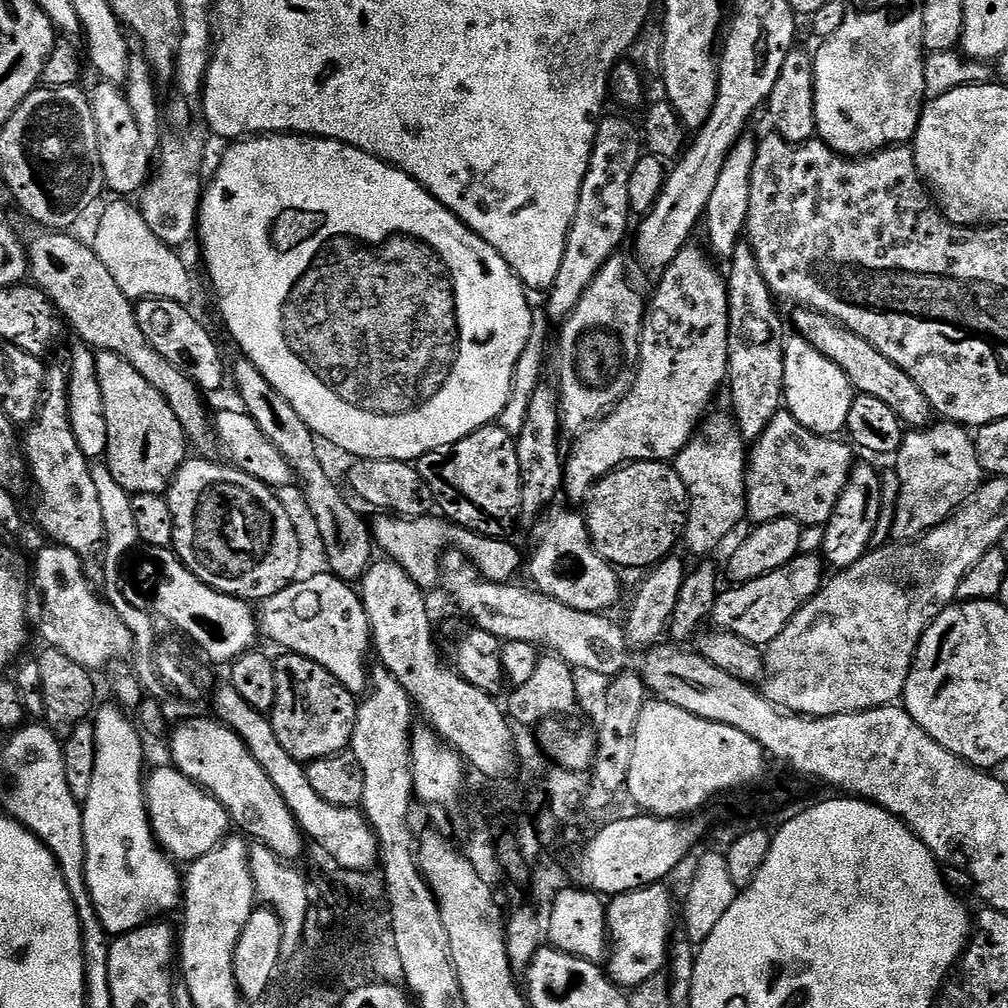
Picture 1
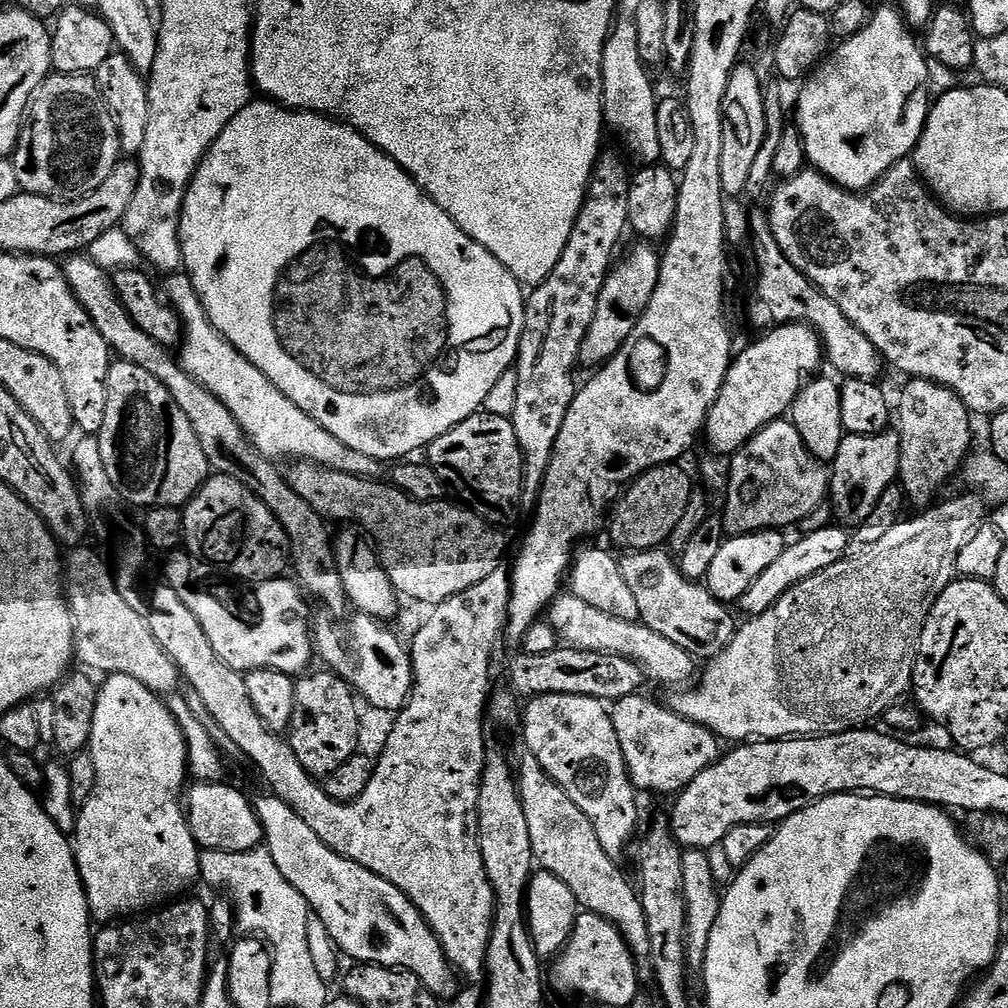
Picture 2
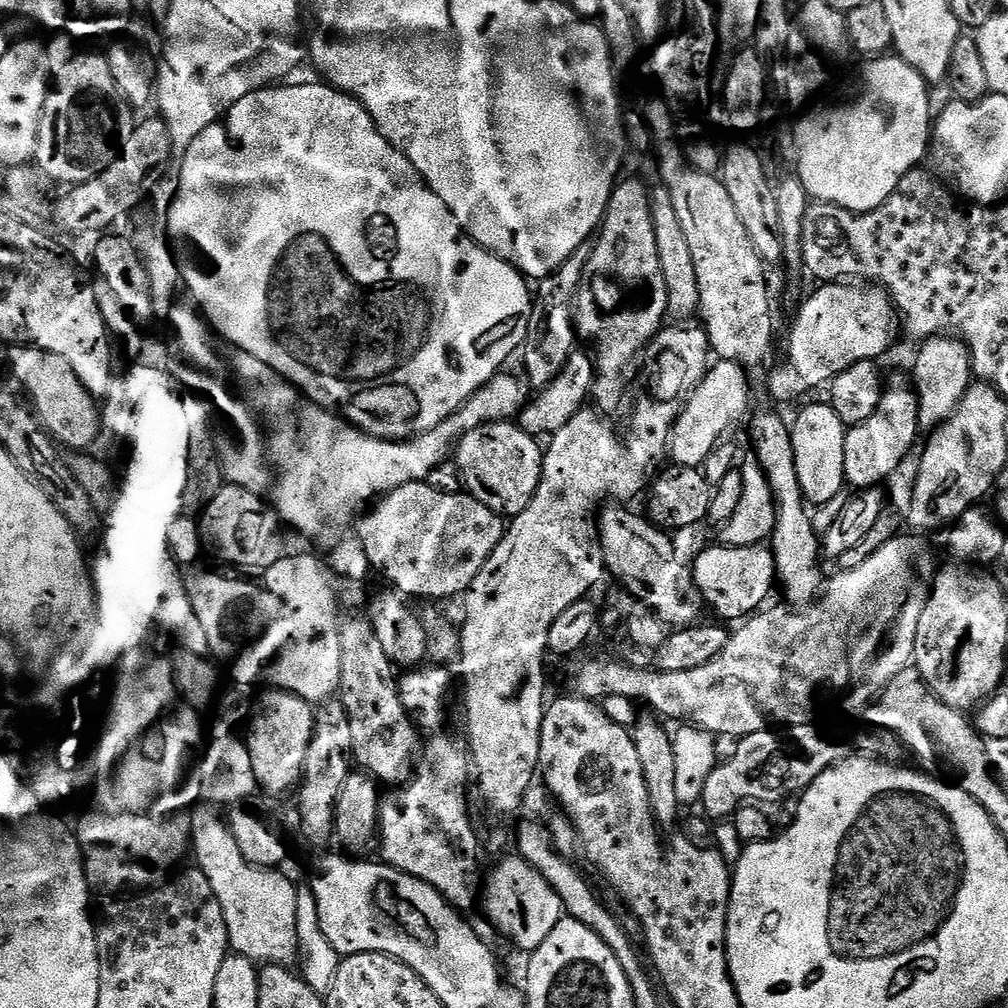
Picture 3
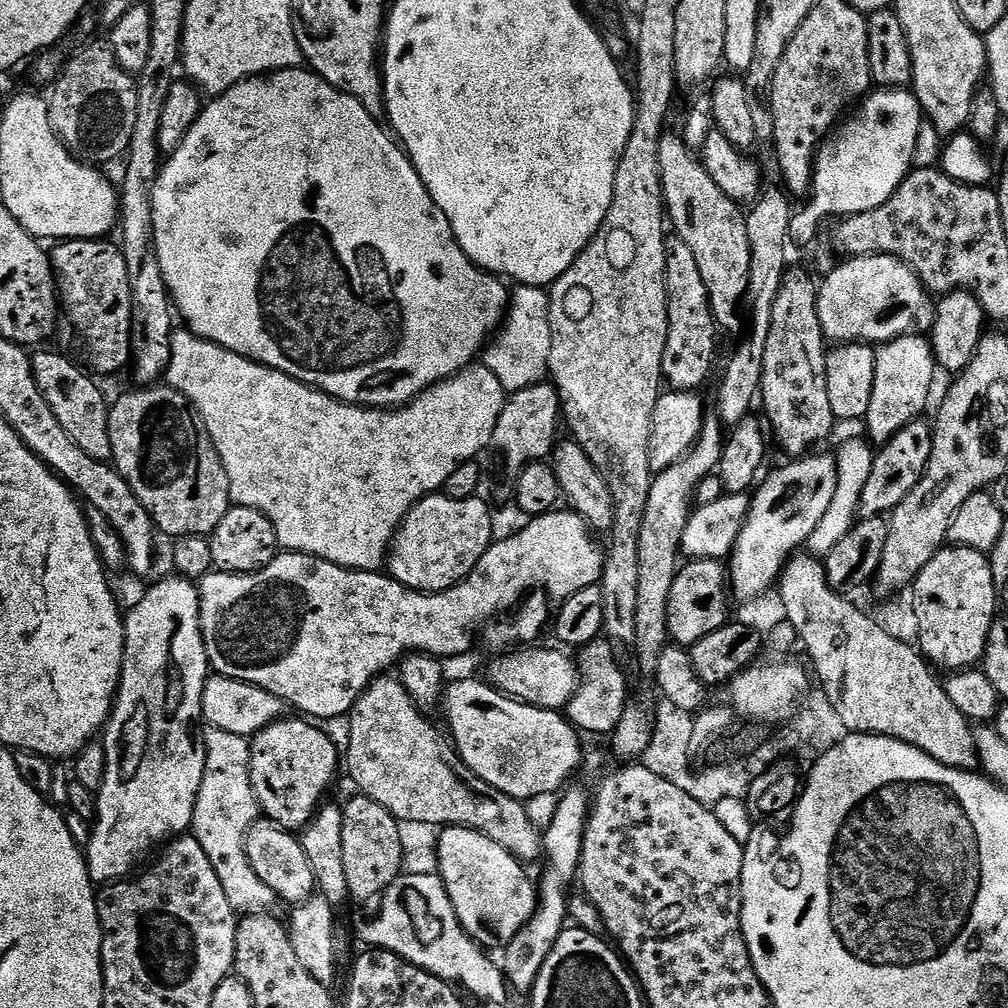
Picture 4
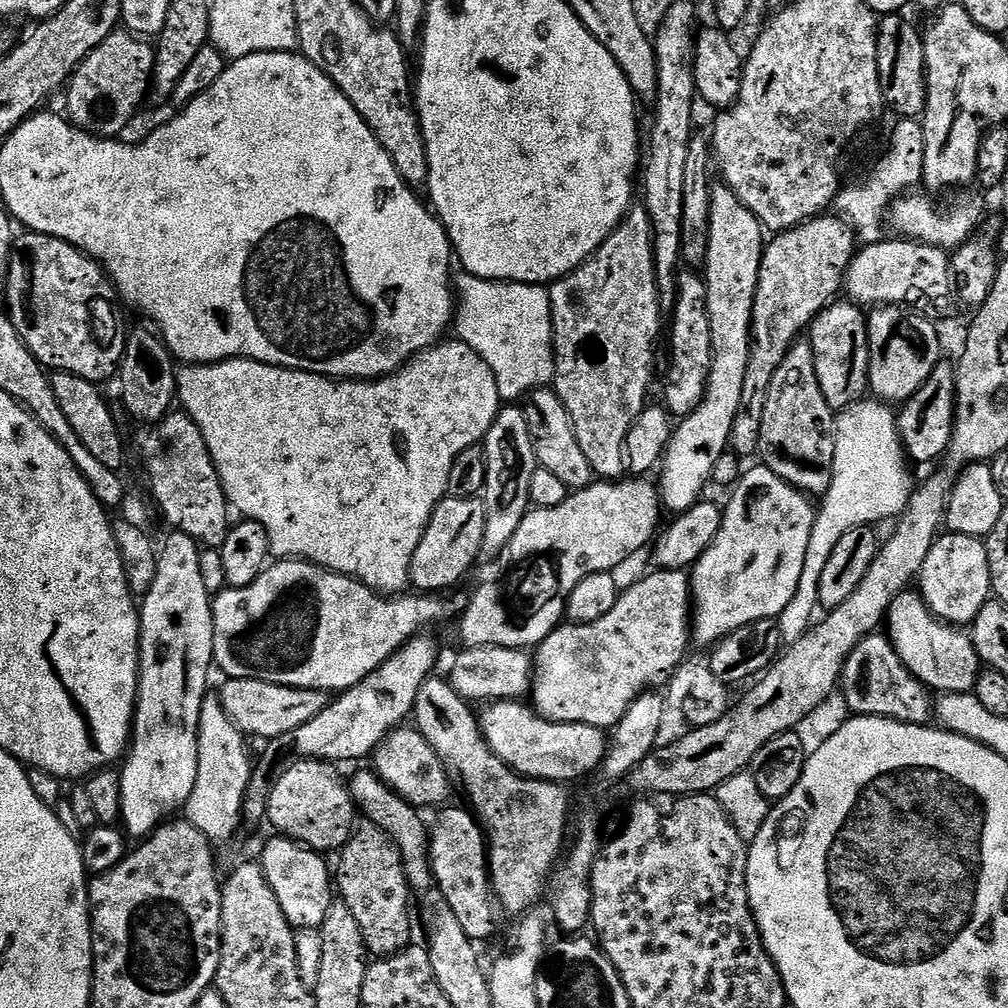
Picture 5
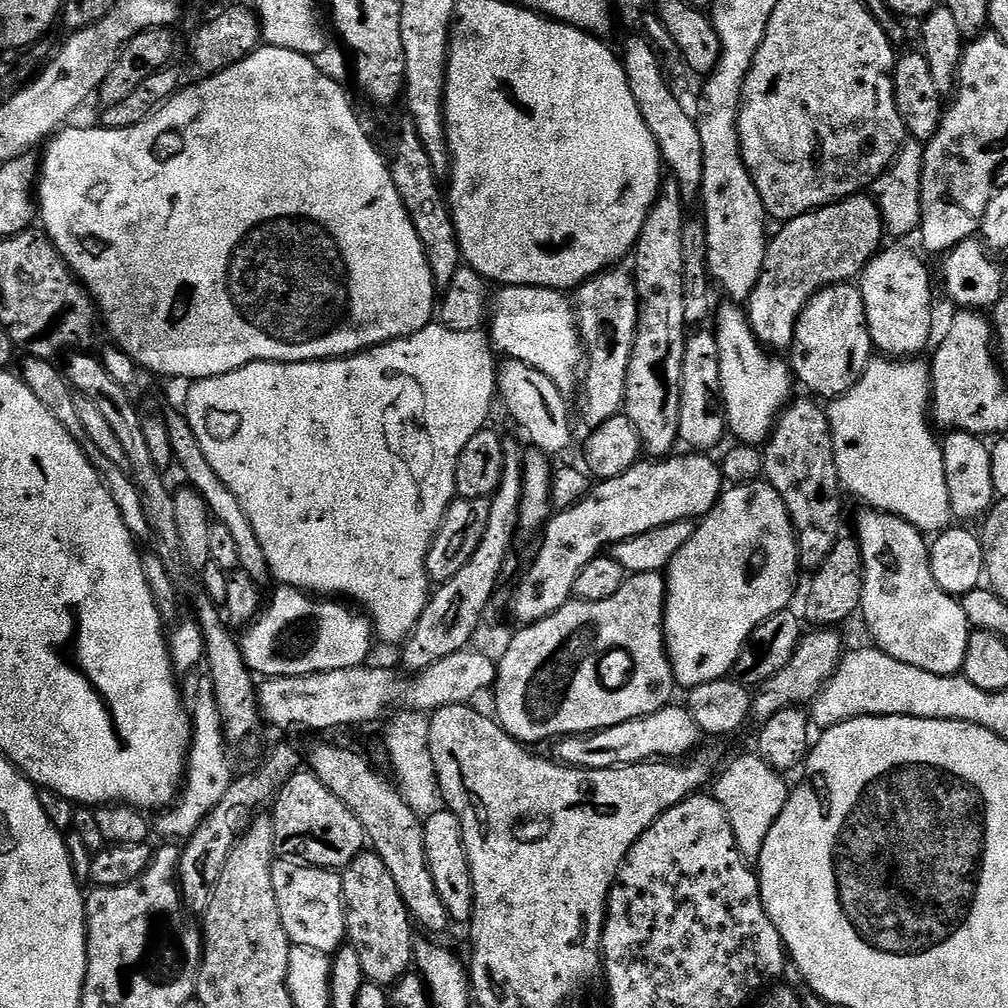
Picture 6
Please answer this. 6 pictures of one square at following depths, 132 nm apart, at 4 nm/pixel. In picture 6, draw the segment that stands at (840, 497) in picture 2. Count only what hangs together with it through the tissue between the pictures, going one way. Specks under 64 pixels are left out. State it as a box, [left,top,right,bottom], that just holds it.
[858,248,932,358]

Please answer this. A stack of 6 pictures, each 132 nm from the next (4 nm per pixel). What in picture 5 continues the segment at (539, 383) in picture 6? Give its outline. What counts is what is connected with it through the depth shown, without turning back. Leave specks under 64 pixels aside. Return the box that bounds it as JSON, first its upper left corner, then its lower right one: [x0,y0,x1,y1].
[523,386,594,492]

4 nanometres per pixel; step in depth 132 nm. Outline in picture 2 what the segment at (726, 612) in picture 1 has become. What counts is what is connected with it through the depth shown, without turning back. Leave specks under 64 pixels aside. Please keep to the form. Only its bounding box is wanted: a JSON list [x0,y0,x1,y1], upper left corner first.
[738,523,849,617]

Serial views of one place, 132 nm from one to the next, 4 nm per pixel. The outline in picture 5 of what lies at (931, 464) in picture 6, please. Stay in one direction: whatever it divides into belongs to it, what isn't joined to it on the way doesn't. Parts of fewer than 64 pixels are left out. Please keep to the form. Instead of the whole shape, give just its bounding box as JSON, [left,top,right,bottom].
[778,398,914,645]

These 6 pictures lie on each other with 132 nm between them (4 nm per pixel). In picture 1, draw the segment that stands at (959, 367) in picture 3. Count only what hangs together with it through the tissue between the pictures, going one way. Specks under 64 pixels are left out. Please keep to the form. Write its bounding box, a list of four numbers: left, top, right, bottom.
[890,422,985,541]

